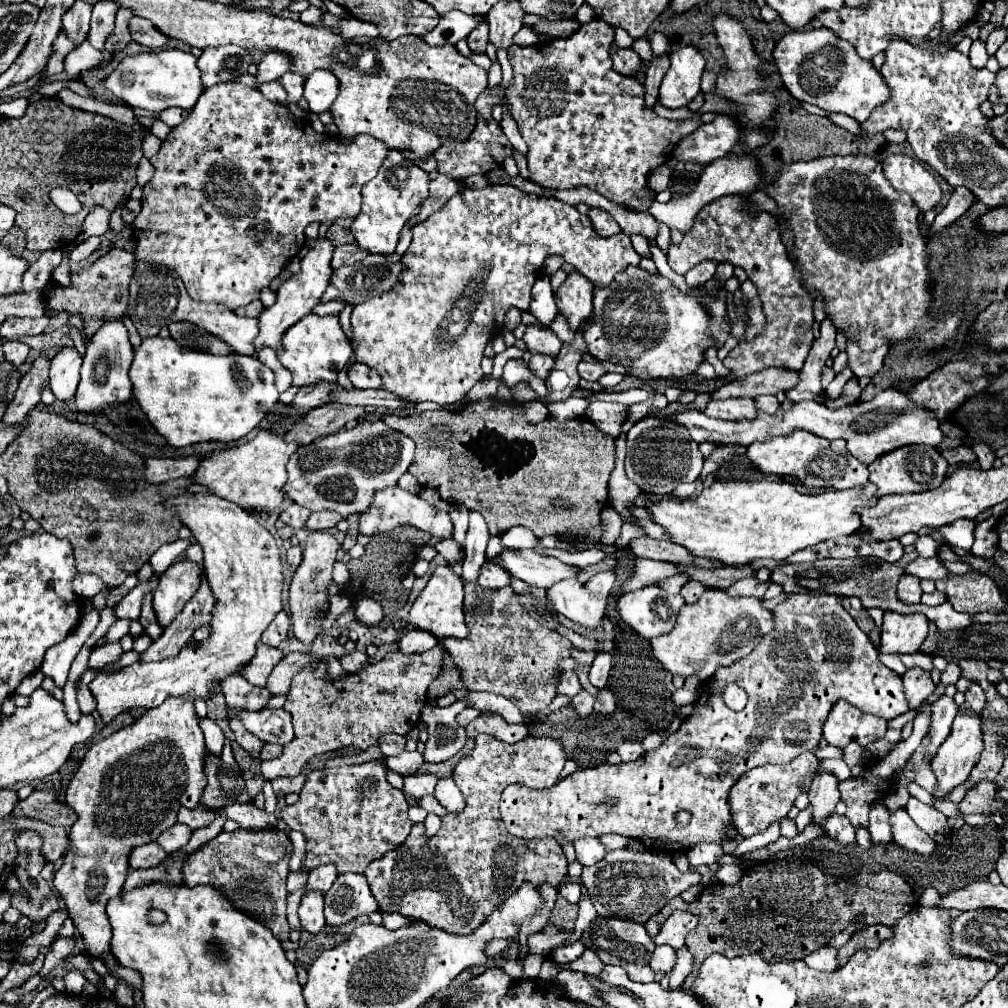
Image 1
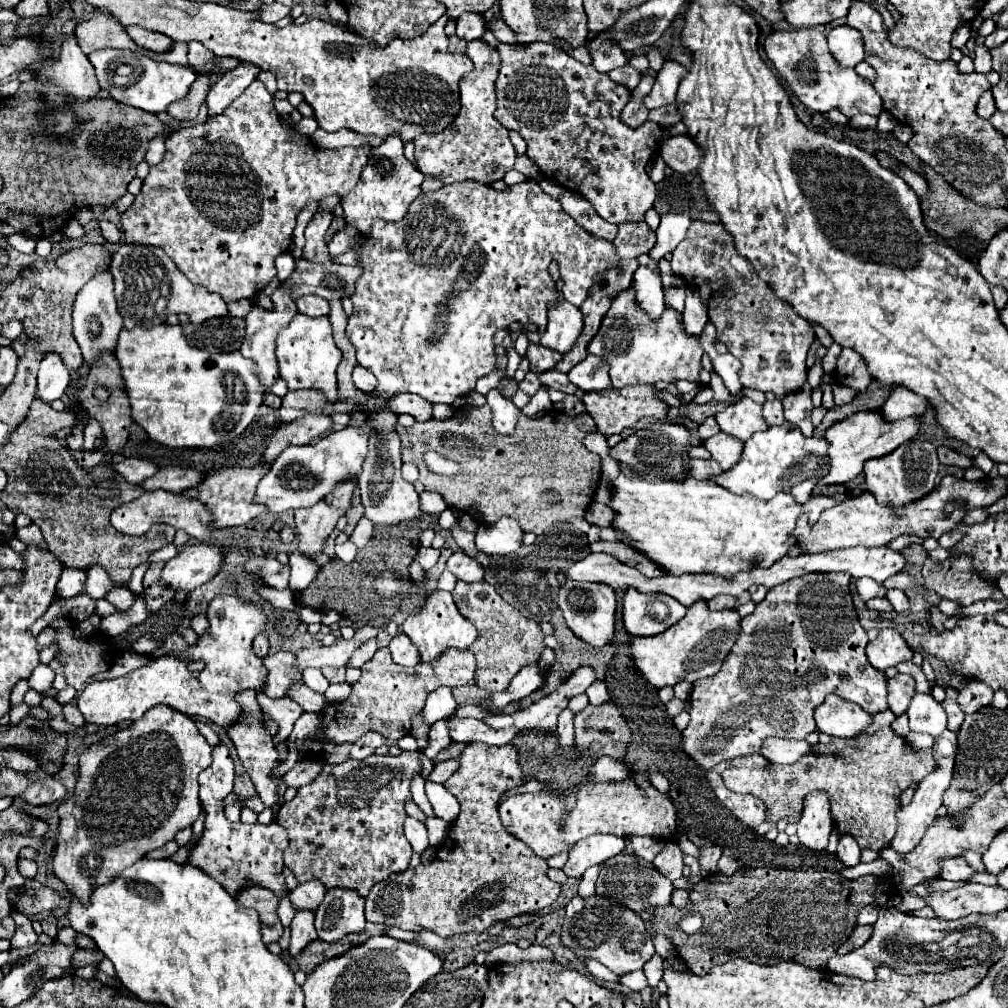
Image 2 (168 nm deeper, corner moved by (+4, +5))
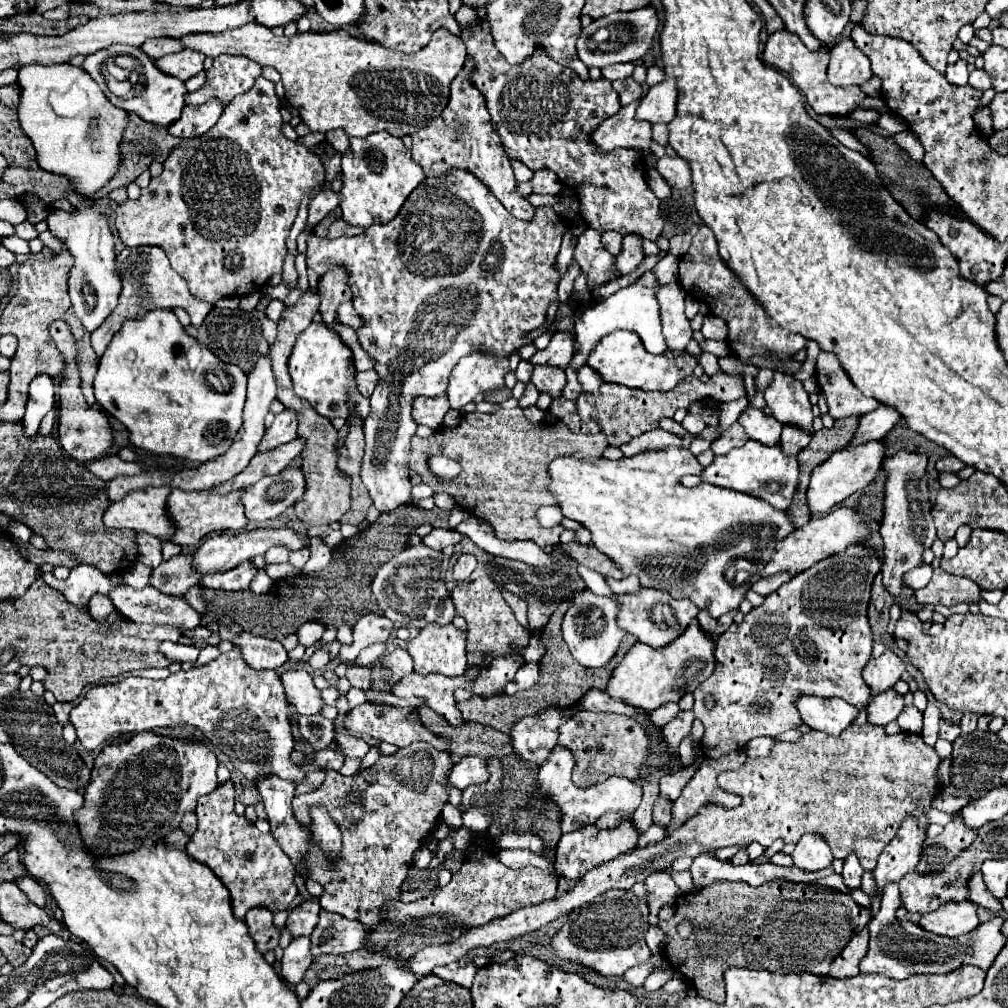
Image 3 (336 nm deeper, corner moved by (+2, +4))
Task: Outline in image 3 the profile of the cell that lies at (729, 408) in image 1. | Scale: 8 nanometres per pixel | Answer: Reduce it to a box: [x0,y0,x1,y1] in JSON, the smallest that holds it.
[737,406,783,444]

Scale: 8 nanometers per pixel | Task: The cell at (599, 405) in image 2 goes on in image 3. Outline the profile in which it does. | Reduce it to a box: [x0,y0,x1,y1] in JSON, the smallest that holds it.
[577,372,745,446]

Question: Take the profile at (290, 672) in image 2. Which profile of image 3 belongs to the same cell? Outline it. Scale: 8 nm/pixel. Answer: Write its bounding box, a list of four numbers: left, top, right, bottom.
[281,666,323,714]

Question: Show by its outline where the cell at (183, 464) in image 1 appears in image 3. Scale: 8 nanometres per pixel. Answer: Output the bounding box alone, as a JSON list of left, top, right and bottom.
[87,456,143,480]

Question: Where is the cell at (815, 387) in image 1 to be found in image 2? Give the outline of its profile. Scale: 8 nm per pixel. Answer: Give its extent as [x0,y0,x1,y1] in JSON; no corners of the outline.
[783,383,815,437]

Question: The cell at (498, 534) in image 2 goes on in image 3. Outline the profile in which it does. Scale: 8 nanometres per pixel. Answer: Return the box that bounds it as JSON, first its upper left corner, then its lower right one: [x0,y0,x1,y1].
[423,528,464,550]

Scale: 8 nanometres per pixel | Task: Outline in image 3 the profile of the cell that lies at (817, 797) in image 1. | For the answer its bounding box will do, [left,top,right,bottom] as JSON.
[791,834,833,870]

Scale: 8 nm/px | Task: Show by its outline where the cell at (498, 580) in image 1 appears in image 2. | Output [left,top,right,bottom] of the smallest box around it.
[447,551,483,583]

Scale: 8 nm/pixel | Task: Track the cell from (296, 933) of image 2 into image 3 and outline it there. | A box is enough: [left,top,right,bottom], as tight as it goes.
[281,938,313,984]

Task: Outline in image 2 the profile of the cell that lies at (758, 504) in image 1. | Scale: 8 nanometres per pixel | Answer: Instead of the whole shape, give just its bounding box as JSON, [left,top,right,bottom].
[607,459,835,579]

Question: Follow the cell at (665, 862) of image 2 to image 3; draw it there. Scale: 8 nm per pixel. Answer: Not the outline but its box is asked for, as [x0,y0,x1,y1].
[645,870,681,924]

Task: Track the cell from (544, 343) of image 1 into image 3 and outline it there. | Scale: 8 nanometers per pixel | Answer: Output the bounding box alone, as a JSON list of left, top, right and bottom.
[531,364,565,398]

